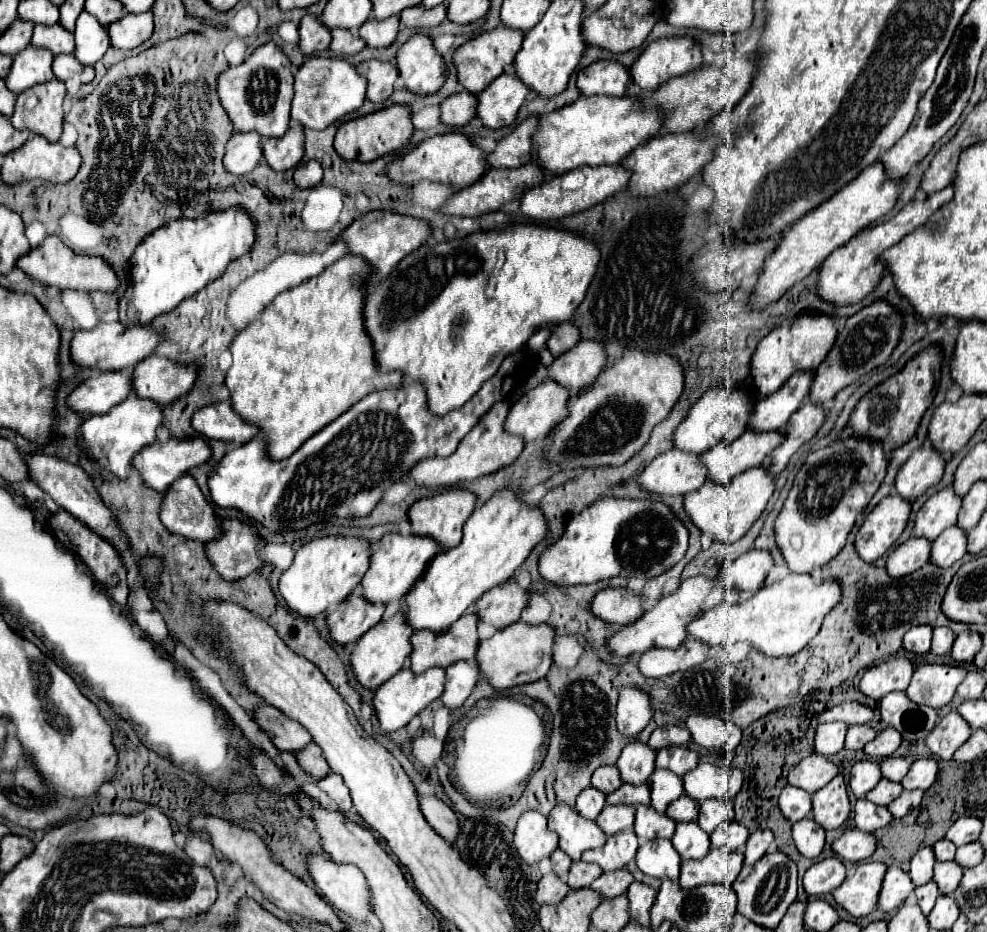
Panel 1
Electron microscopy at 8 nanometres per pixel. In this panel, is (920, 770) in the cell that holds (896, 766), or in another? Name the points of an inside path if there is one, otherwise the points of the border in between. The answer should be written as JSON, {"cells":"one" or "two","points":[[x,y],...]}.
{"cells":"two","points":[[901,782],[901,779],[903,779],[903,777],[905,777],[905,775],[909,773],[912,761]]}

